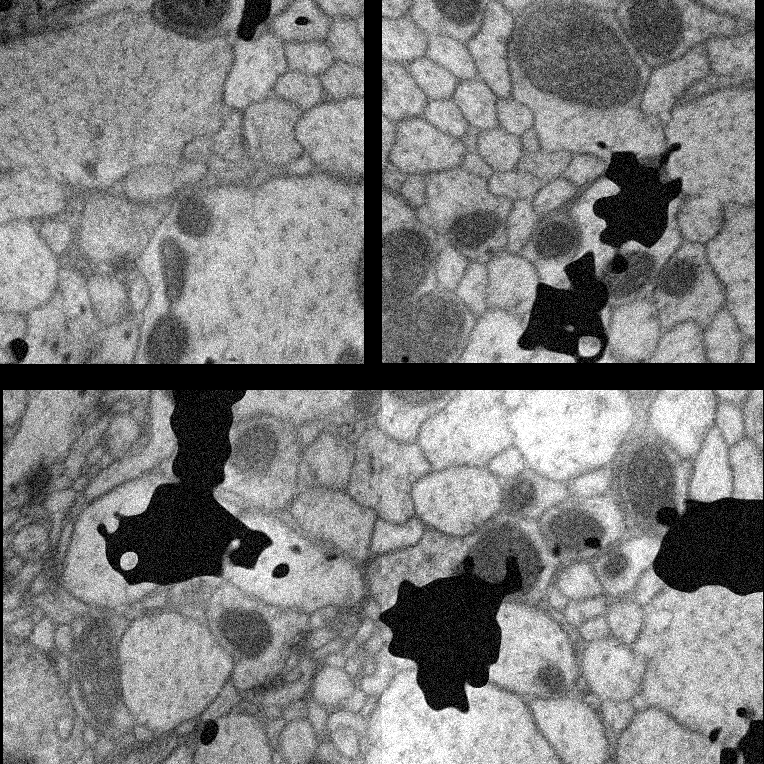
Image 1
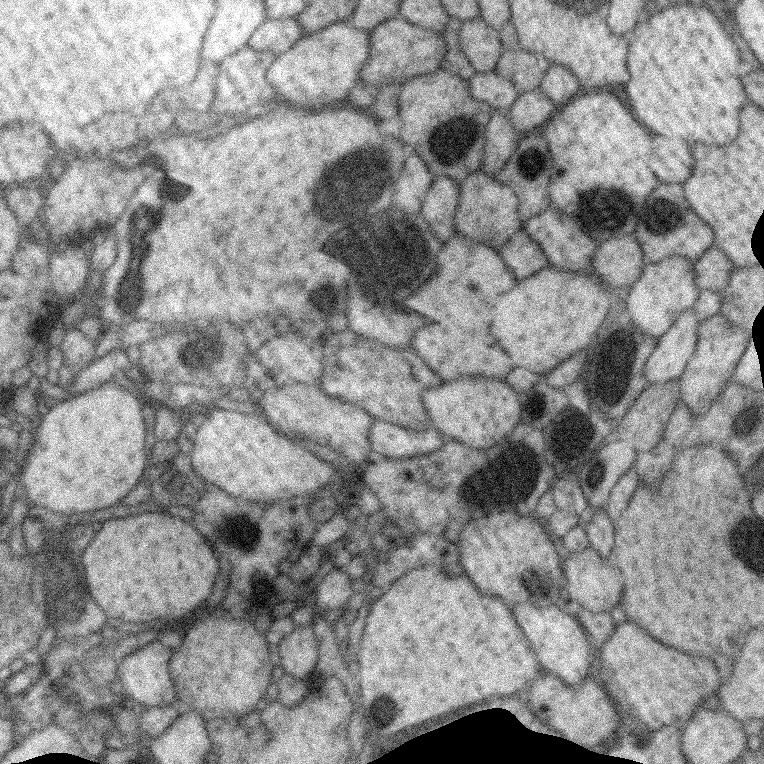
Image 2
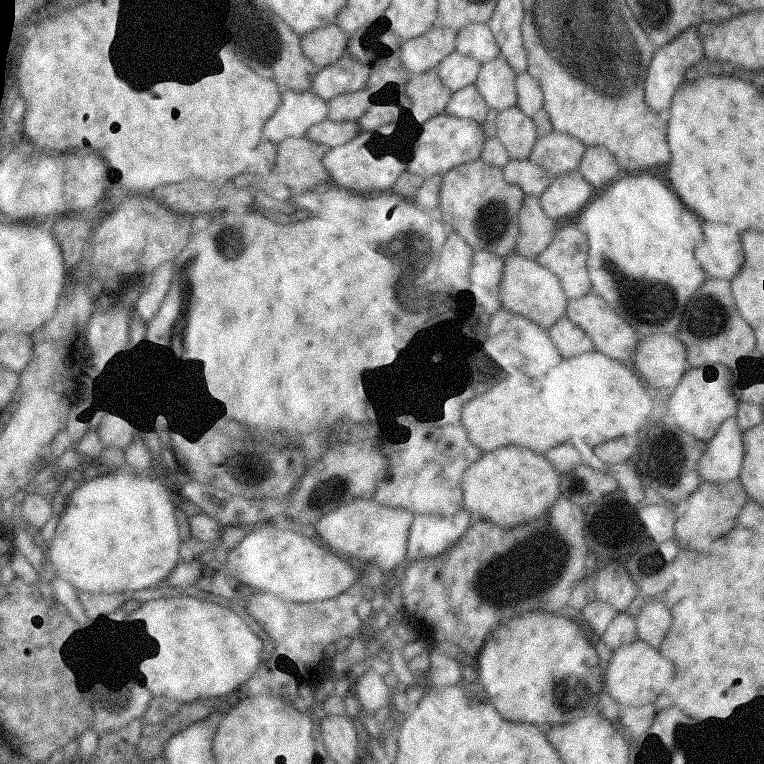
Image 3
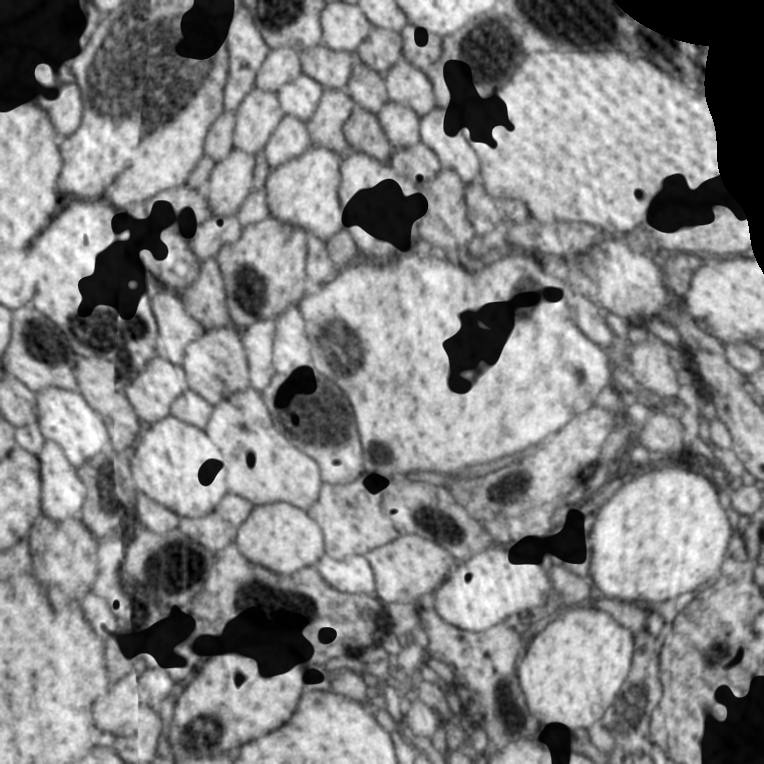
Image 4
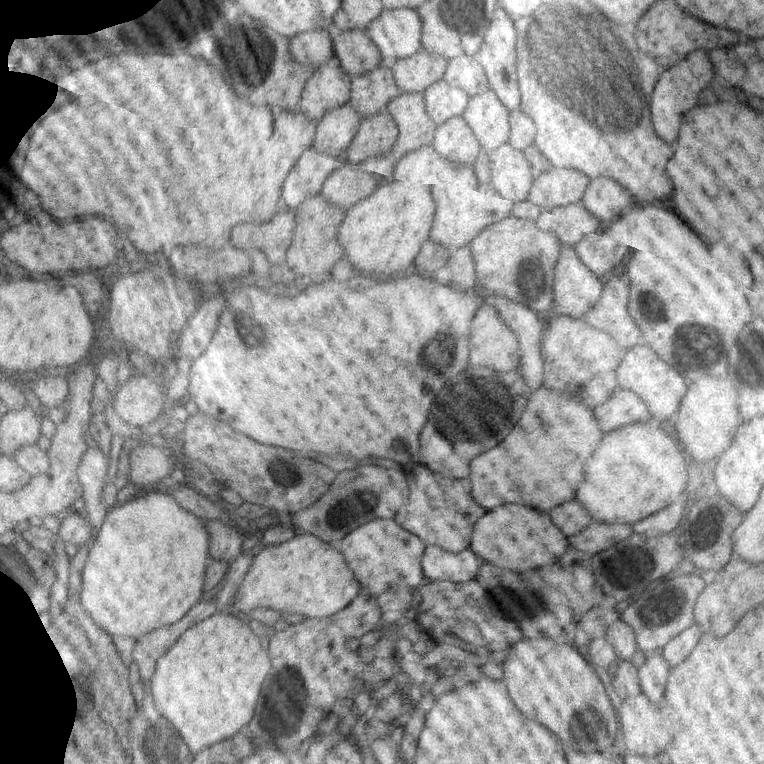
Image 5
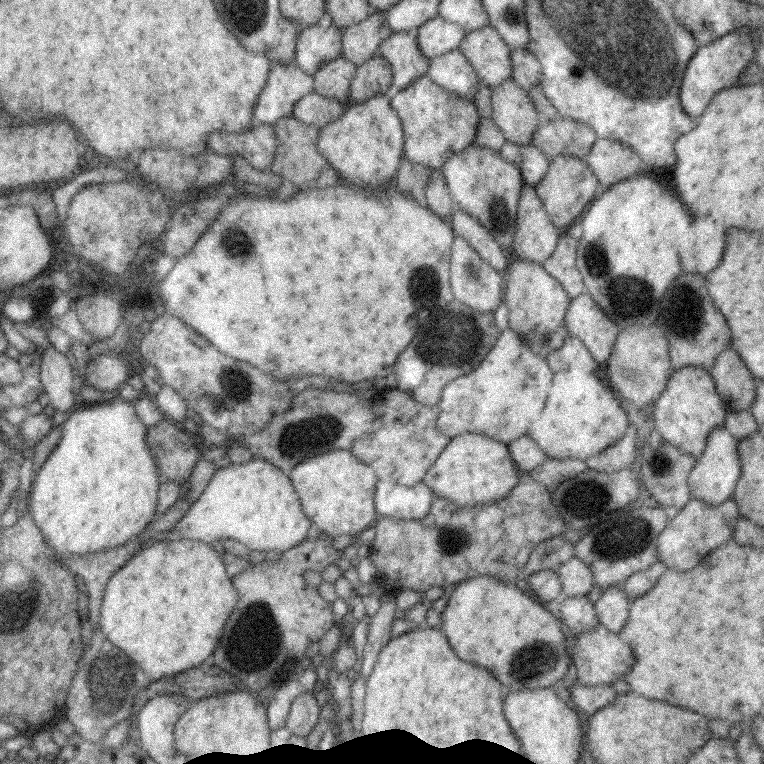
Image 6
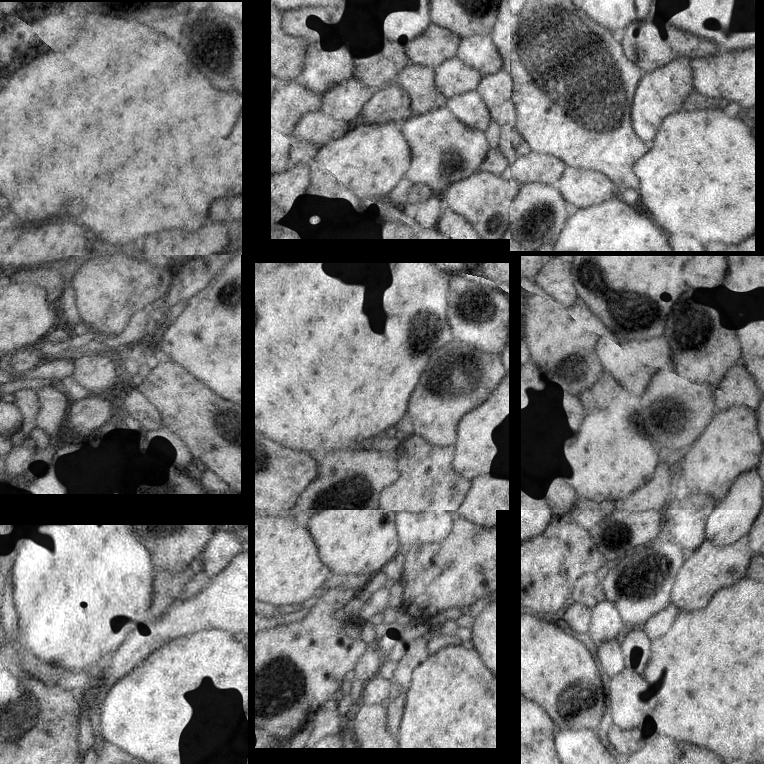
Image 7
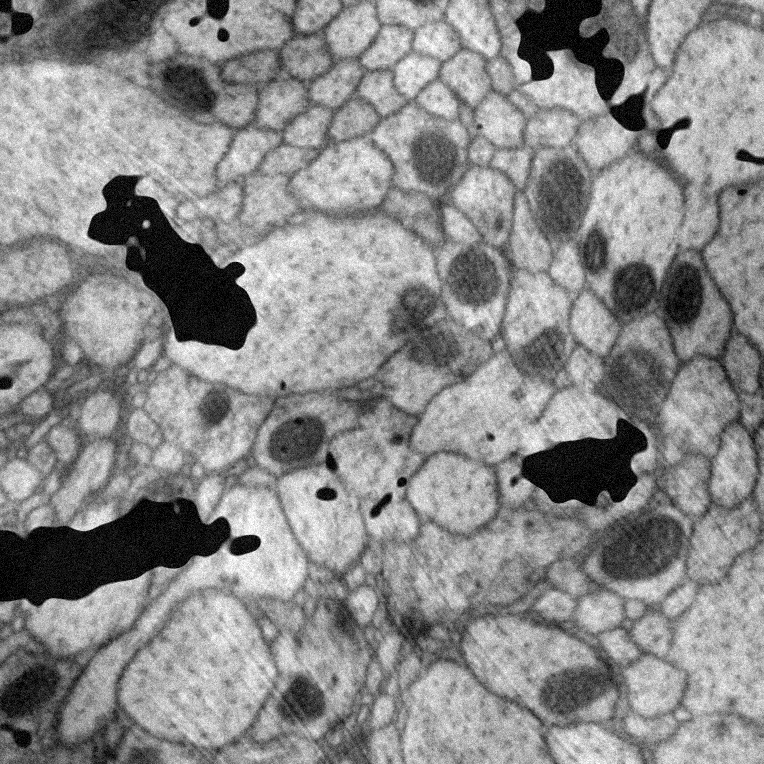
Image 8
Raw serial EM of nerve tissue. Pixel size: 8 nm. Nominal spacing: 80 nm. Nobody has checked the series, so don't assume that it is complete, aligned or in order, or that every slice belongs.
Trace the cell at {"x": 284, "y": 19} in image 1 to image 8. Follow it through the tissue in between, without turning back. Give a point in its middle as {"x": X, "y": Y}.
{"x": 283, "y": 99}

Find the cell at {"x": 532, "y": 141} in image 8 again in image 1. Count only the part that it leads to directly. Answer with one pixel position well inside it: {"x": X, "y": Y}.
{"x": 548, "y": 165}

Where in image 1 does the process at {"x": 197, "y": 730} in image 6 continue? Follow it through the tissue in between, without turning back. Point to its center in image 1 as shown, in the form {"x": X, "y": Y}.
{"x": 232, "y": 763}

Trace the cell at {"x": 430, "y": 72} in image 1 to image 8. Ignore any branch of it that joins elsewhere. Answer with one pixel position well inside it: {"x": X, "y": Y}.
{"x": 414, "y": 72}

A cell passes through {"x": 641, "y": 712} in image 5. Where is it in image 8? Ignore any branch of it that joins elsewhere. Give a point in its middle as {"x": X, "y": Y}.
{"x": 656, "y": 685}

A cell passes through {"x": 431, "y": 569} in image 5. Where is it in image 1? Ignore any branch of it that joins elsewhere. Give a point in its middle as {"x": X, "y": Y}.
{"x": 383, "y": 538}

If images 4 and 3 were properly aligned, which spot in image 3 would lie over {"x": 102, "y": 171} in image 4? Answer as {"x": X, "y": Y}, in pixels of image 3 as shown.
{"x": 626, "y": 150}

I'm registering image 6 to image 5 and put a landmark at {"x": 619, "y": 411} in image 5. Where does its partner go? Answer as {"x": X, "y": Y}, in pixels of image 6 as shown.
{"x": 566, "y": 350}

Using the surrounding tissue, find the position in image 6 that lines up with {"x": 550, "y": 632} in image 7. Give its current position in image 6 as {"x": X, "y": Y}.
{"x": 506, "y": 600}

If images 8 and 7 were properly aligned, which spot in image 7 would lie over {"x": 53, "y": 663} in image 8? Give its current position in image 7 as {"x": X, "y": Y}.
{"x": 45, "y": 687}

